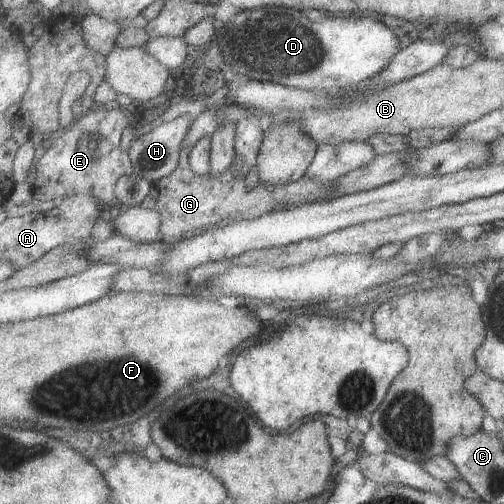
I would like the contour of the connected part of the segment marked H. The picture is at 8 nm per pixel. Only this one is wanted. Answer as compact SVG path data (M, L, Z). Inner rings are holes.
M184 112L170 122L154 121L143 128L141 136L131 142L127 150L132 158L133 172L157 184L163 177L173 174L180 165L180 154L194 118Z

